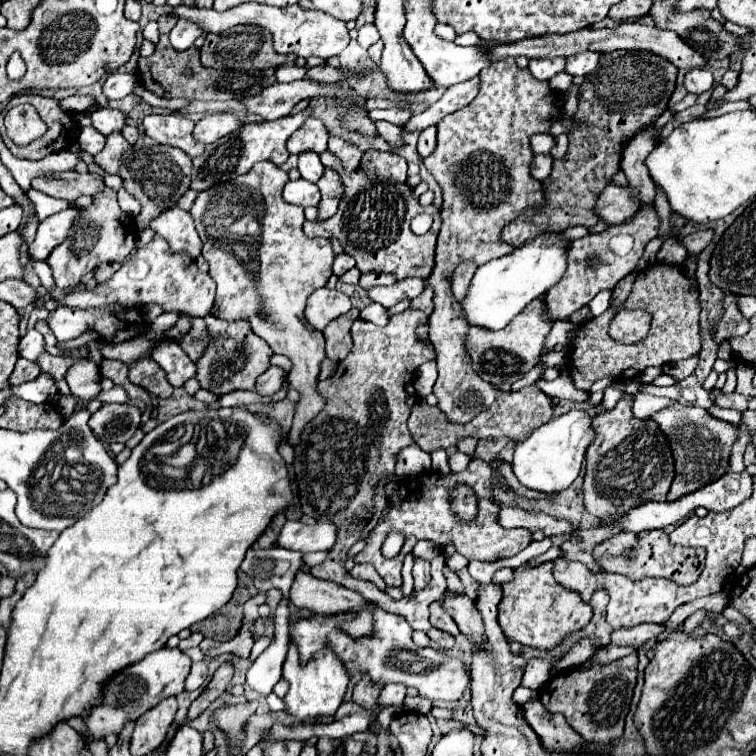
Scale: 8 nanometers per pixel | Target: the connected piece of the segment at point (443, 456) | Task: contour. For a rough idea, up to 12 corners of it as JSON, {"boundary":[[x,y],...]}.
{"boundary":[[444,449],[431,454],[432,471],[449,473],[448,456]]}

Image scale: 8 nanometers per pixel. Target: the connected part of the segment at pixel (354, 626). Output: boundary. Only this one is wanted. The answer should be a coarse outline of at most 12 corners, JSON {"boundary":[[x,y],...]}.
{"boundary":[[296,573],[290,599],[354,639],[374,637],[370,603],[338,583]]}

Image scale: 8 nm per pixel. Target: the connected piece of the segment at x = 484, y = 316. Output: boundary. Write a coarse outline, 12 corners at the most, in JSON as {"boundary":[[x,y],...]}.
{"boundary":[[546,231],[478,267],[460,301],[468,327],[498,331],[566,271]]}

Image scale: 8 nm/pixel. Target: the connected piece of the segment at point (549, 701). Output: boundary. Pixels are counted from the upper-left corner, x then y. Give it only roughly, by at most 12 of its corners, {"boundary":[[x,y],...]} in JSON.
{"boundary":[[636,653],[556,675],[540,699],[586,741],[624,733]]}

